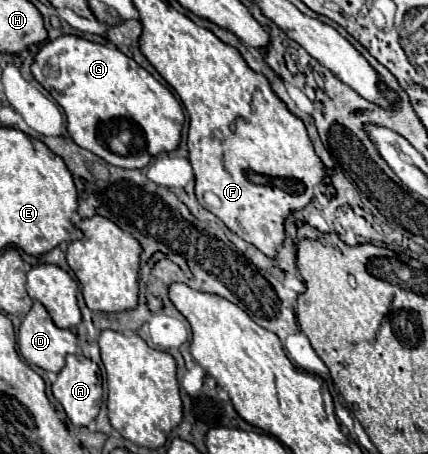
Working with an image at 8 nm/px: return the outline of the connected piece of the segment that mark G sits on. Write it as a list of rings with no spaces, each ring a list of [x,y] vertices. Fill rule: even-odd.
[[[62,35],[38,51],[32,73],[64,109],[74,143],[106,163],[144,169],[152,157],[178,149],[184,127],[182,105],[166,85],[116,47]]]

